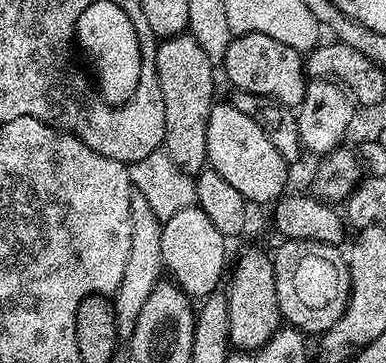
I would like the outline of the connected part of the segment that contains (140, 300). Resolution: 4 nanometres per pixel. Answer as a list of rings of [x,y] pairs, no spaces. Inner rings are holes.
[[[133,189],[131,194],[131,246],[130,255],[126,260],[126,269],[122,276],[122,284],[116,289],[112,299],[115,304],[115,320],[118,324],[119,339],[127,340],[134,332],[138,316],[141,315],[142,305],[150,292],[161,279],[164,272],[162,262],[163,221],[154,214],[143,194]]]

